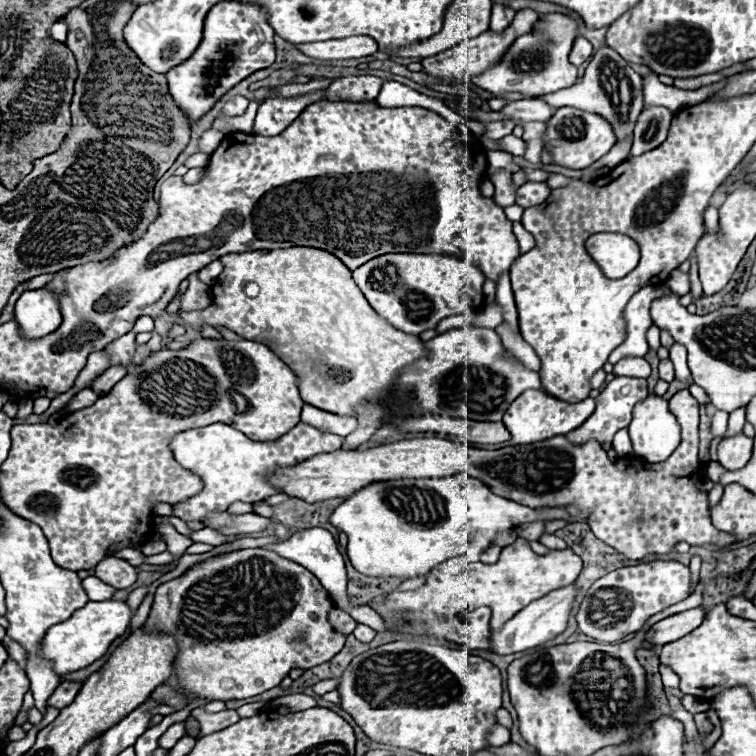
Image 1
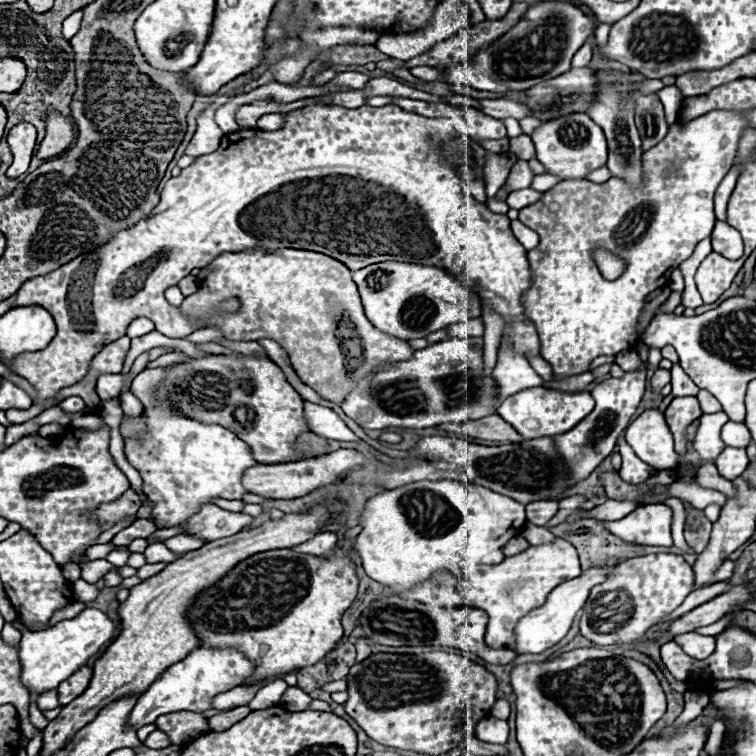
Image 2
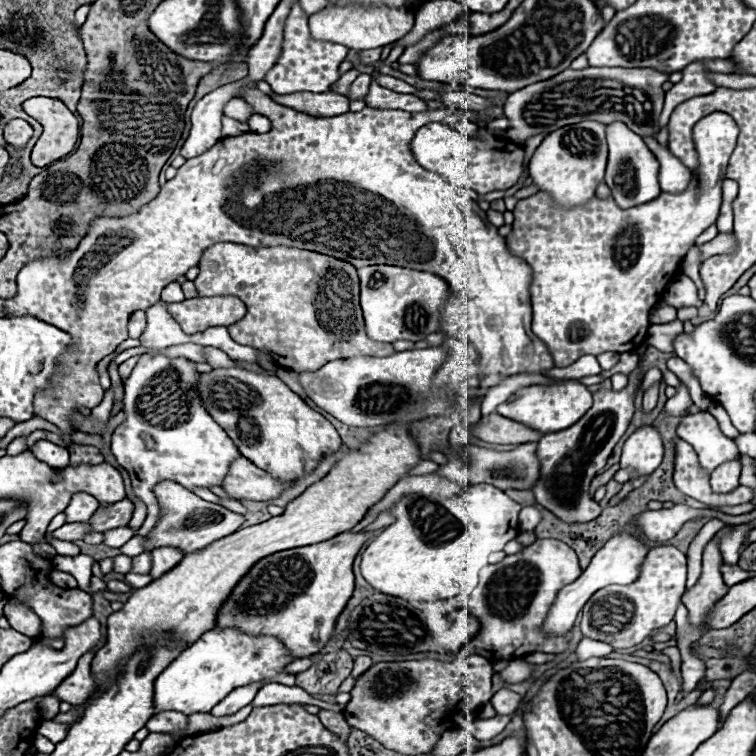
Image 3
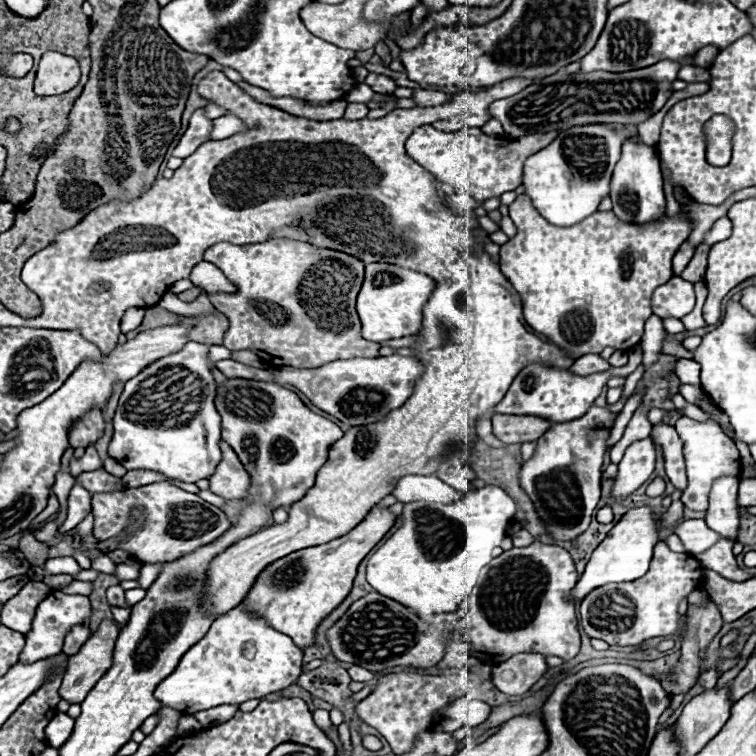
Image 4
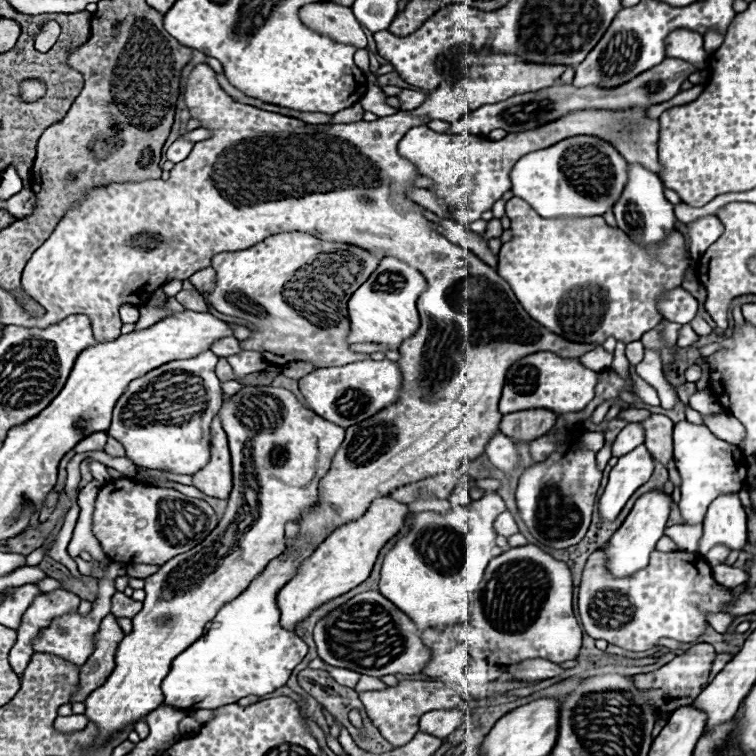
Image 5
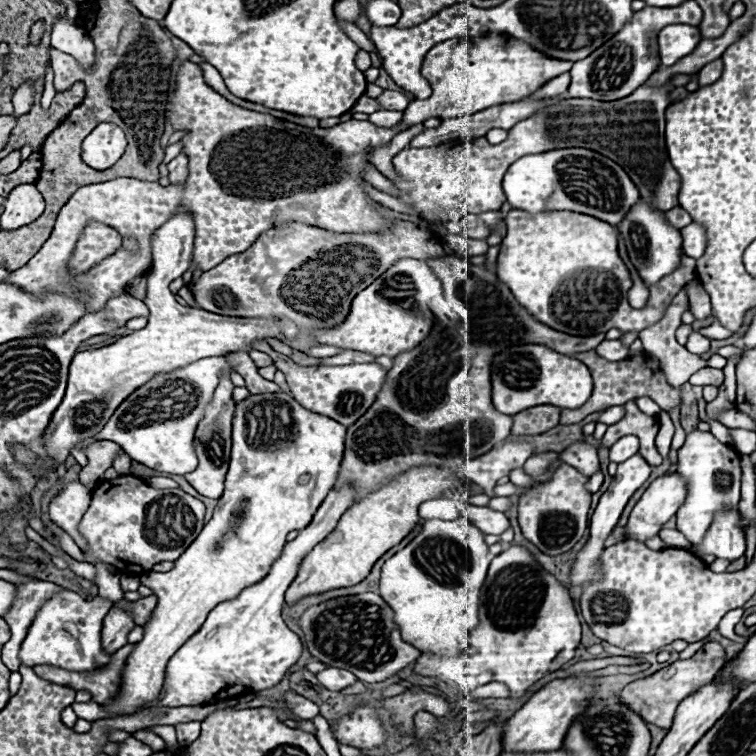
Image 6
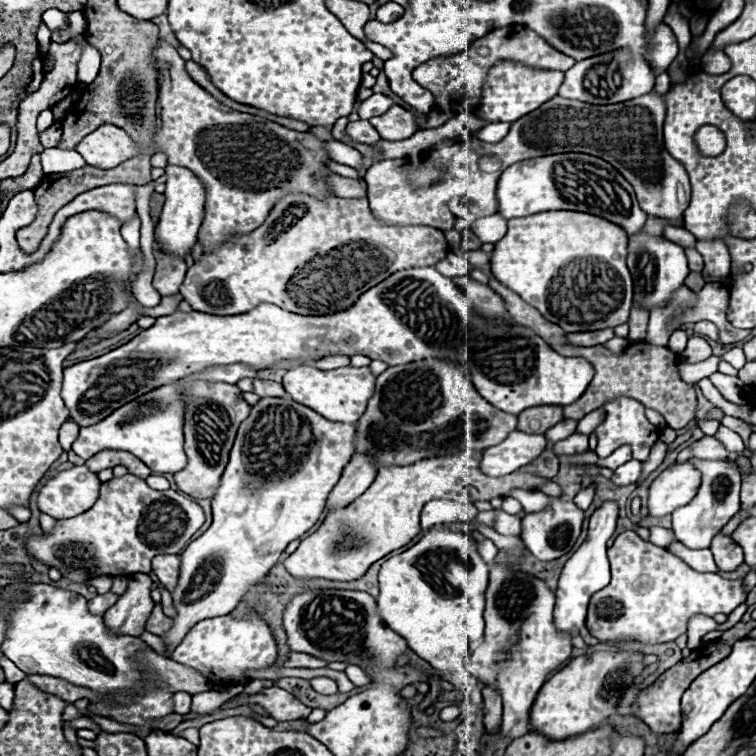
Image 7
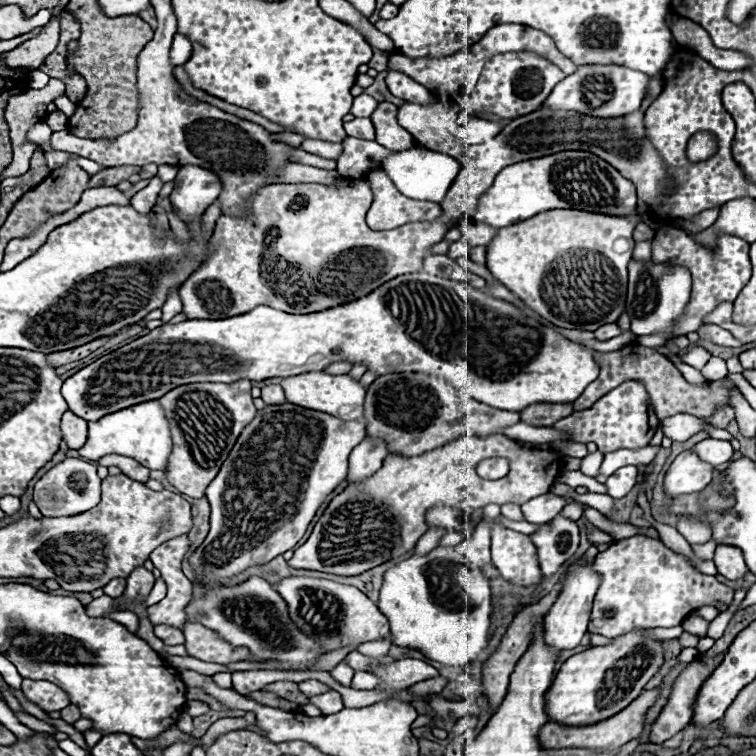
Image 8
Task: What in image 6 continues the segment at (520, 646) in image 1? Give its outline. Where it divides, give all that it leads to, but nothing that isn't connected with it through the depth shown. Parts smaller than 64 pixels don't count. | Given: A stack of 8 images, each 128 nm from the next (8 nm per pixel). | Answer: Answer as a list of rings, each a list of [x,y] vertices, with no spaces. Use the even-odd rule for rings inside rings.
[[[678,474],[656,478],[630,512],[624,538],[646,544],[648,538],[658,536],[662,524],[666,524],[676,514],[684,500],[686,482]]]

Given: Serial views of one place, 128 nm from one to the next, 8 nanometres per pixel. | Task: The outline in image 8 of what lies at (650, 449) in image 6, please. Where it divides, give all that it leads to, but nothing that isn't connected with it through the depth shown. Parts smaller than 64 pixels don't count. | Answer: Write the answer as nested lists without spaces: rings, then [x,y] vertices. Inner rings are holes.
[[[630,380],[620,384],[618,388],[614,388],[612,392],[608,392],[606,396],[602,396],[592,408],[584,410],[584,412],[572,412],[570,416],[562,418],[560,422],[554,424],[556,430],[568,432],[572,434],[572,442],[596,442],[598,450],[602,454],[606,452],[614,452],[618,448],[628,448],[628,450],[640,450],[646,448],[650,444],[650,434],[652,434],[652,426],[650,426],[650,400],[646,394],[644,384]]]

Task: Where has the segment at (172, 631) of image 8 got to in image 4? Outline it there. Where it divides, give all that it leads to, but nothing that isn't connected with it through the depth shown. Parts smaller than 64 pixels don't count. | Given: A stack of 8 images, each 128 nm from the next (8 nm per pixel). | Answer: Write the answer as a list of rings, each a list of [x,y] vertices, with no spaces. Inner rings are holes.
[[[120,584],[110,586],[110,588],[106,590],[106,596],[108,596],[108,602],[110,602],[112,606],[124,606],[124,608],[126,608],[126,602],[124,602],[124,590],[122,590]]]

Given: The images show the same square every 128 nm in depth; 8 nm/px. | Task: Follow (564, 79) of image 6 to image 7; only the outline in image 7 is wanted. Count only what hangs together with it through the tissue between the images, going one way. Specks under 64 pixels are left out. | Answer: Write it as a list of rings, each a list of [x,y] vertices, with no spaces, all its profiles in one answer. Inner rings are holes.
[[[498,62],[494,68],[490,68],[486,78],[486,88],[482,102],[476,110],[478,116],[490,120],[490,122],[514,122],[532,110],[540,108],[546,100],[554,98],[558,94],[558,88],[562,86],[564,72],[550,72],[550,70],[532,70],[522,64],[514,62]]]

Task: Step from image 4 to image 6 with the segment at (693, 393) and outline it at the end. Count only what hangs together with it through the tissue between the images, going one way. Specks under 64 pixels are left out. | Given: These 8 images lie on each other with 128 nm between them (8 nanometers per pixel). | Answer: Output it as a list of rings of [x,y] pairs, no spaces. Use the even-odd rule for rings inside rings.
[[[730,408],[730,410],[724,410],[720,412],[718,420],[726,426],[726,428],[742,428],[742,430],[754,430],[754,422],[746,416],[746,414],[740,414],[736,412],[736,408]]]

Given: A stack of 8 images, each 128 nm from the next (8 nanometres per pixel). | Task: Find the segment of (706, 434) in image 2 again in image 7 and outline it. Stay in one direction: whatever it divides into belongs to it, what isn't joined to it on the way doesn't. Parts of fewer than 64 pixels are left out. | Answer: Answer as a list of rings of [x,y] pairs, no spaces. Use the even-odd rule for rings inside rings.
[[[690,458],[690,464],[694,464],[694,468],[698,468],[698,472],[702,474],[702,484],[692,502],[672,514],[672,530],[684,546],[708,548],[714,534],[718,534],[740,510],[740,470],[734,462],[728,460]]]

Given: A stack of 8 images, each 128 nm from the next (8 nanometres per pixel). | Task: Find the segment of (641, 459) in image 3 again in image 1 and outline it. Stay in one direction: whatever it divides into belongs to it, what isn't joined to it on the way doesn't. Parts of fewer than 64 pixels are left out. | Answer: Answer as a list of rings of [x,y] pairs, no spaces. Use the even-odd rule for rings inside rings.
[[[650,394],[642,402],[636,404],[634,418],[628,426],[628,432],[630,432],[632,444],[634,444],[636,456],[640,456],[640,458],[644,458],[646,462],[652,462],[652,464],[664,462],[666,458],[670,458],[670,454],[678,448],[678,444],[682,440],[680,424],[676,420],[676,416],[670,412],[668,400],[664,400],[662,396],[656,396],[656,394]]]

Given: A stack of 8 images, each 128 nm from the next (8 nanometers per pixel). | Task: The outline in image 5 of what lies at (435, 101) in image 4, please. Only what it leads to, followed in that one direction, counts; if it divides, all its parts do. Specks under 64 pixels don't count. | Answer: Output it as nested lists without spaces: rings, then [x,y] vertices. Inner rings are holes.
[[[402,90],[398,98],[402,102],[402,110],[412,110],[412,108],[418,108],[428,98],[428,94],[422,90]]]

